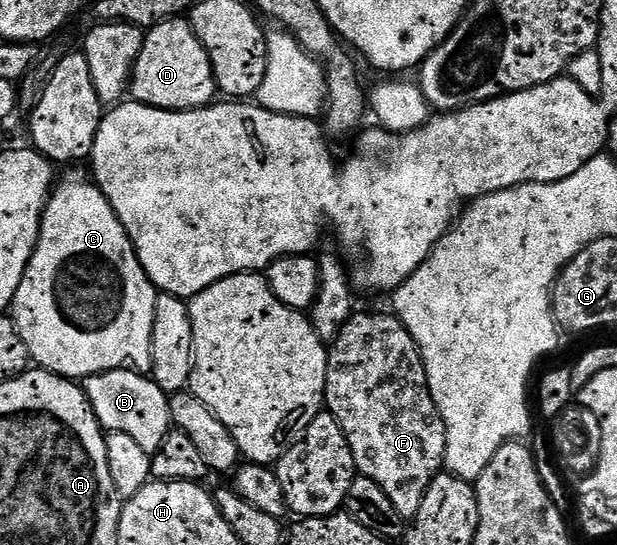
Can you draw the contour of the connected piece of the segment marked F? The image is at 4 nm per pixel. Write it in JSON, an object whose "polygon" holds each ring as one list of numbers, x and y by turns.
{"polygon":[[391,312,359,313,352,313,351,319,339,329,339,334,330,339,323,401,337,424,341,424,345,440,349,440,356,471,362,477,373,480,373,484,381,484,381,492,389,496,399,517,411,520,421,508,421,500,429,484,444,469,447,457,445,420,431,395,419,346,403,321]]}

